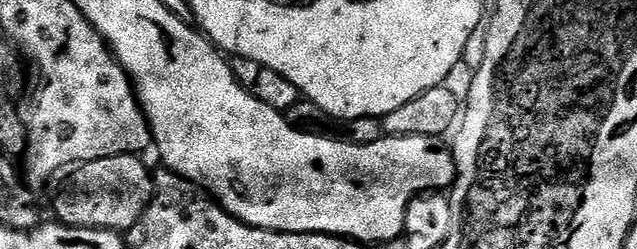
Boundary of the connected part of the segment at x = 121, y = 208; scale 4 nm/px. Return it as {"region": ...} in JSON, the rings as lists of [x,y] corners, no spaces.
{"region":[[[115,155],[77,166],[71,172],[68,188],[56,199],[55,218],[69,227],[97,227],[127,233],[148,208],[154,190],[154,179],[144,168],[143,158]]]}

